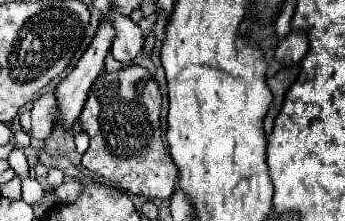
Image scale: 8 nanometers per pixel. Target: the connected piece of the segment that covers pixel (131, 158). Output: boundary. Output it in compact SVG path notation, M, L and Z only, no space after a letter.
M130 64L118 72L102 72L94 80L78 118L80 130L90 138L90 148L82 156L84 168L130 194L170 198L176 188L178 170L162 142L160 104L160 88L146 68Z

